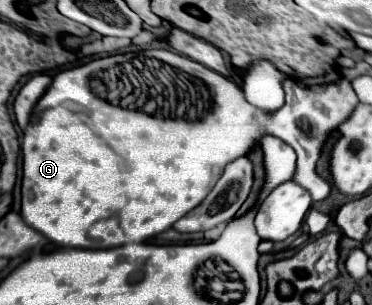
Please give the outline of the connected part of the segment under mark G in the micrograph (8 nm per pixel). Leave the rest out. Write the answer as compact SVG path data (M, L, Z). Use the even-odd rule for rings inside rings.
M150 49L150 51L120 53L120 55L102 57L102 59L90 61L86 65L78 65L78 67L60 71L54 77L48 91L36 103L32 119L30 119L28 127L24 129L24 137L22 137L22 171L24 173L22 173L22 211L20 213L22 213L22 219L32 229L40 231L50 241L54 241L54 243L58 243L62 247L106 249L106 247L118 247L118 245L132 243L132 241L146 241L146 239L170 229L180 217L184 217L188 211L192 211L210 193L210 189L216 185L216 181L220 179L224 167L228 163L232 163L234 159L238 159L238 157L246 157L258 145L258 141L264 135L274 135L274 137L286 141L288 145L292 145L292 149L298 155L296 171L294 171L292 181L296 181L298 185L308 189L314 201L322 201L322 199L328 197L332 187L322 177L318 177L316 161L320 157L320 149L322 149L328 133L332 133L346 119L346 115L352 113L354 105L356 105L356 93L354 93L348 79L342 79L340 83L324 83L324 85L312 85L312 87L306 87L306 85L302 85L298 81L288 81L286 103L280 109L276 109L274 113L262 113L262 111L258 111L254 105L250 105L246 101L242 89L234 81L230 81L228 77L224 77L220 73L214 73L212 69L206 69L204 65L192 61L190 57L172 53L170 49Z

